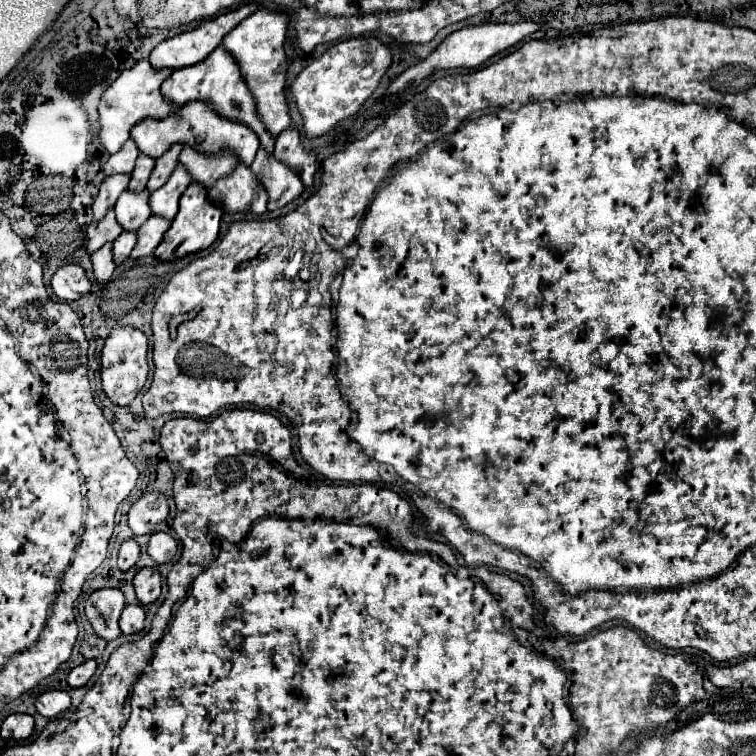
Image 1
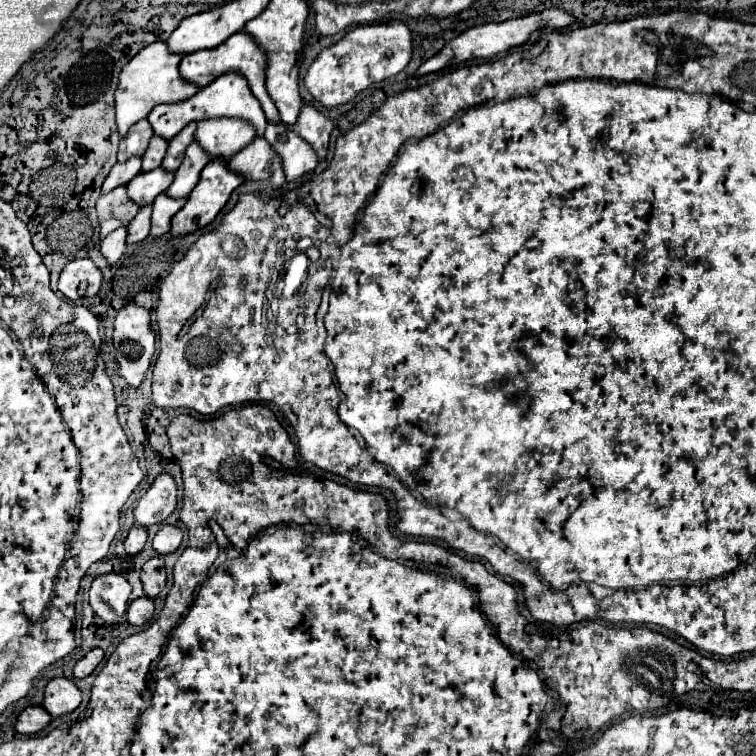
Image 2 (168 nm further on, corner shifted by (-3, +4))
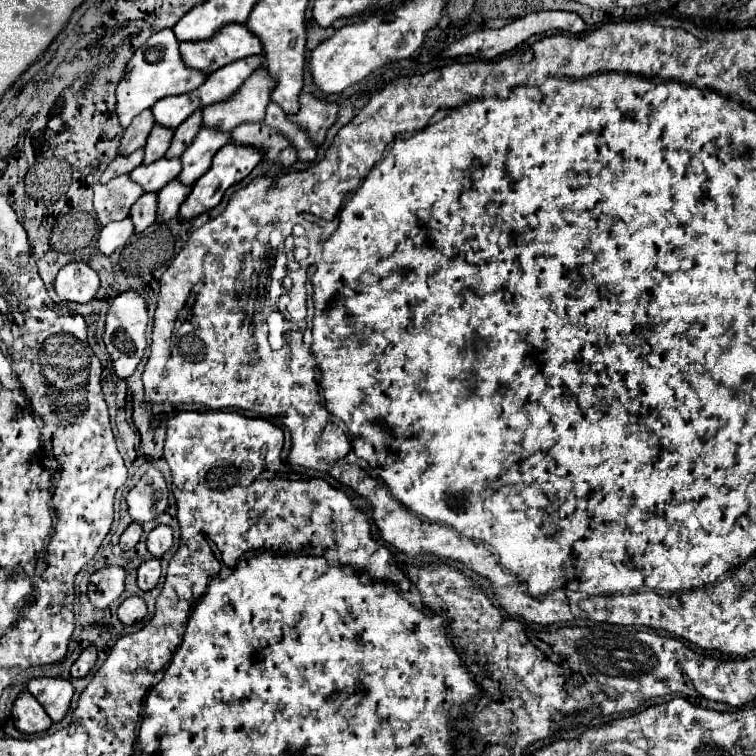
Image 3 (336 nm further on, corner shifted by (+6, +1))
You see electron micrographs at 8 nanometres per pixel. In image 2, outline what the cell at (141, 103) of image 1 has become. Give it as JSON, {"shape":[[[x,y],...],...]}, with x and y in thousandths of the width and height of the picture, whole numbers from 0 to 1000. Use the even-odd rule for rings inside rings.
{"shape":[[[206,56],[196,58],[190,66],[185,66],[159,95],[159,108],[153,116],[153,164],[156,164],[156,177],[167,180],[175,164],[185,161],[198,151],[198,146],[209,138],[230,138],[241,135],[251,127],[257,127],[262,119],[259,114],[243,108],[235,95],[238,85],[235,71],[222,71],[220,56]]]}

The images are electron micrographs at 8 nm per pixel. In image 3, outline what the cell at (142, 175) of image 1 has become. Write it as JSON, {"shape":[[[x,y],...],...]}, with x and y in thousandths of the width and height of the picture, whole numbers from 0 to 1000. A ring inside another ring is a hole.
{"shape":[[[205,165],[200,171],[200,176],[194,181],[194,192],[192,192],[192,213],[189,213],[192,218],[213,210],[221,202],[229,176],[231,176],[231,171],[221,171],[216,165]]]}

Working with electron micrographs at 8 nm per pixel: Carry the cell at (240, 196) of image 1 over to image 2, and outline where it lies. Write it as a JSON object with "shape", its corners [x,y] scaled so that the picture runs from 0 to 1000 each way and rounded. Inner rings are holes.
{"shape":[[[336,183],[333,190],[328,190],[323,198],[317,198],[317,204],[312,204],[312,209],[307,209],[307,214],[302,214],[302,222],[317,230],[323,238],[357,241],[362,251],[376,243],[370,209],[365,209],[365,201],[354,196],[349,183]]]}

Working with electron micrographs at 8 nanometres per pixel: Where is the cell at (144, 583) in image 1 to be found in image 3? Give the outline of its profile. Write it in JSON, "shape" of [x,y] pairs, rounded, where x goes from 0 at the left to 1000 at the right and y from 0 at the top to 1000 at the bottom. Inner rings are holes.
{"shape":[[[200,739],[200,742],[192,742],[184,753],[181,753],[184,763],[181,763],[181,774],[184,779],[189,782],[197,782],[208,774],[210,763],[213,763],[213,747],[208,739]]]}

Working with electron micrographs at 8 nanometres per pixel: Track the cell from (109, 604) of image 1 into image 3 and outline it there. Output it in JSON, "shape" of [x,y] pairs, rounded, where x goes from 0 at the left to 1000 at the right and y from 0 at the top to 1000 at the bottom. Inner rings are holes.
{"shape":[[[144,747],[126,755],[118,763],[118,795],[131,806],[142,806],[163,784],[163,769],[165,769],[163,750]]]}

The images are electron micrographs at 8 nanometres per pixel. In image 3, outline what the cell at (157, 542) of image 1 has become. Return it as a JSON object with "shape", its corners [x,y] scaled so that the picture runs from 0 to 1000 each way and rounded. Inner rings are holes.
{"shape":[[[210,694],[205,697],[197,708],[194,708],[194,726],[202,731],[202,737],[213,737],[216,731],[221,731],[229,721],[229,708],[226,708],[226,697],[224,694]]]}

